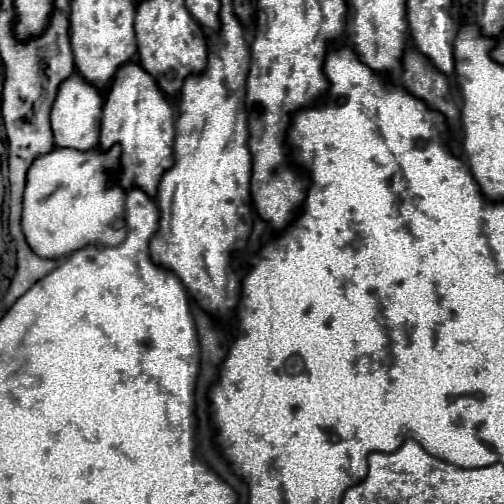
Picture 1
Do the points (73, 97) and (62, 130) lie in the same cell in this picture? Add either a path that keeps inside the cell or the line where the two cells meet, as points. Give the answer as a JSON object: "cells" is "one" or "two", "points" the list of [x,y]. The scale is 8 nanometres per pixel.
{"cells":"one","points":[[70,113]]}

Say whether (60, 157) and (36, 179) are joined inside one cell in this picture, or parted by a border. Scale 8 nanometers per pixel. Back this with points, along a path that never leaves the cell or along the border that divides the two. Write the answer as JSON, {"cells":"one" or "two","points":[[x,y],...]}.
{"cells":"one","points":[[50,172]]}

